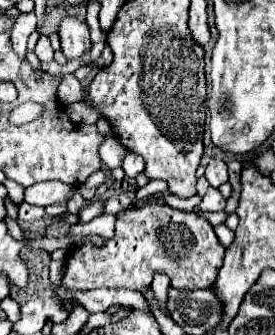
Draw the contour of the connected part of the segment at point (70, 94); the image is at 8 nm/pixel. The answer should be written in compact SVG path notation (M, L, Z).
M66 75L58 87L58 99L62 105L70 105L84 99L84 89L74 75Z

